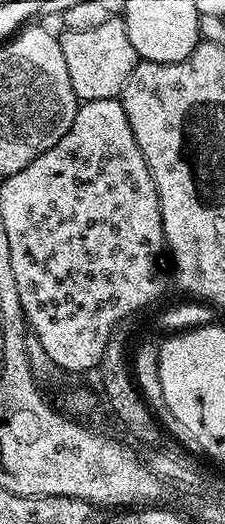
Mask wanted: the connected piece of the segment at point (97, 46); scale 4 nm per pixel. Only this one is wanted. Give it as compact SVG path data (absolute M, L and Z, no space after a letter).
M114 16L106 20L106 24L98 24L98 28L90 28L86 32L64 30L59 35L59 40L62 57L65 58L66 68L70 72L70 84L81 103L120 98L123 95L124 86L130 80L138 61L123 17Z

